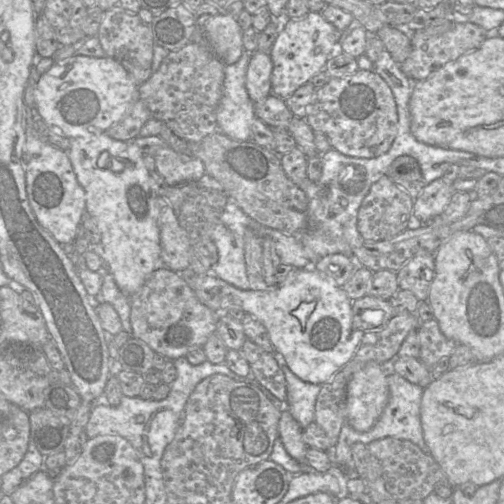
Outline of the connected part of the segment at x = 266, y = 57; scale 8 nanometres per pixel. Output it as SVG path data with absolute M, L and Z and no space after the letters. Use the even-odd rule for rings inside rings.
M256 51L251 55L246 73L246 89L254 103L271 94L273 63L269 53Z

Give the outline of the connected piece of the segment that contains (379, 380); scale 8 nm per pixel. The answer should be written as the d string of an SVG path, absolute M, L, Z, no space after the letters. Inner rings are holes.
M368 362L353 374L346 388L346 423L358 432L369 431L389 399L387 368Z

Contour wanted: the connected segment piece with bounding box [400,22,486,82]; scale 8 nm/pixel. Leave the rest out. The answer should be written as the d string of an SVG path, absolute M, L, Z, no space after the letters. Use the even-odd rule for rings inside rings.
M455 22L444 33L426 33L418 30L410 34L412 50L408 58L400 64L400 68L414 82L426 79L446 63L471 53L486 40L486 30L472 22Z

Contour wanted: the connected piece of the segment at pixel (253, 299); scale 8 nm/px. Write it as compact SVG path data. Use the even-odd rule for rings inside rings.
M312 268L295 270L284 284L262 291L237 289L214 274L199 275L191 271L179 274L185 277L198 300L216 314L224 314L228 308L240 308L258 320L266 328L275 351L284 357L289 369L304 382L323 385L330 381L353 357L365 334L352 326L352 300L345 291L328 276Z

